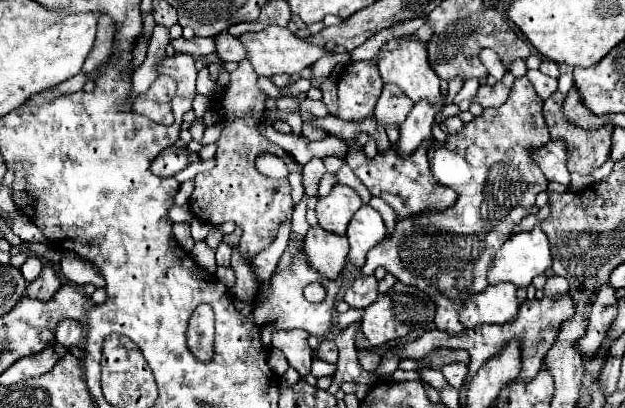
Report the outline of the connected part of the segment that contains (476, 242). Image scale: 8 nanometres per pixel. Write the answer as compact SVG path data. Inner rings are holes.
M526 76L516 78L508 100L500 108L484 110L478 118L474 118L470 124L464 126L462 134L450 136L448 144L434 142L428 148L432 176L440 184L456 190L458 198L454 206L450 206L450 210L430 210L430 214L418 214L418 218L396 218L394 232L388 238L384 238L380 246L374 246L368 252L366 264L362 266L362 274L366 276L374 274L378 266L384 266L386 272L394 274L400 282L408 286L416 286L422 292L430 294L430 298L436 304L434 324L438 330L446 334L458 336L466 332L466 326L462 326L462 322L458 320L458 310L464 306L466 298L486 290L488 286L486 274L488 274L490 264L494 262L494 254L508 240L514 226L518 226L520 220L530 214L536 194L546 190L546 184L548 184L546 176L542 174L542 170L538 170L538 166L534 166L534 162L530 162L530 148L536 150L538 144L546 144L550 140L548 128L544 124L543 102L542 98L534 92ZM446 148L460 154L460 158L464 158L466 166L470 168L466 170L468 174L462 178L456 178L454 184L446 184Z

